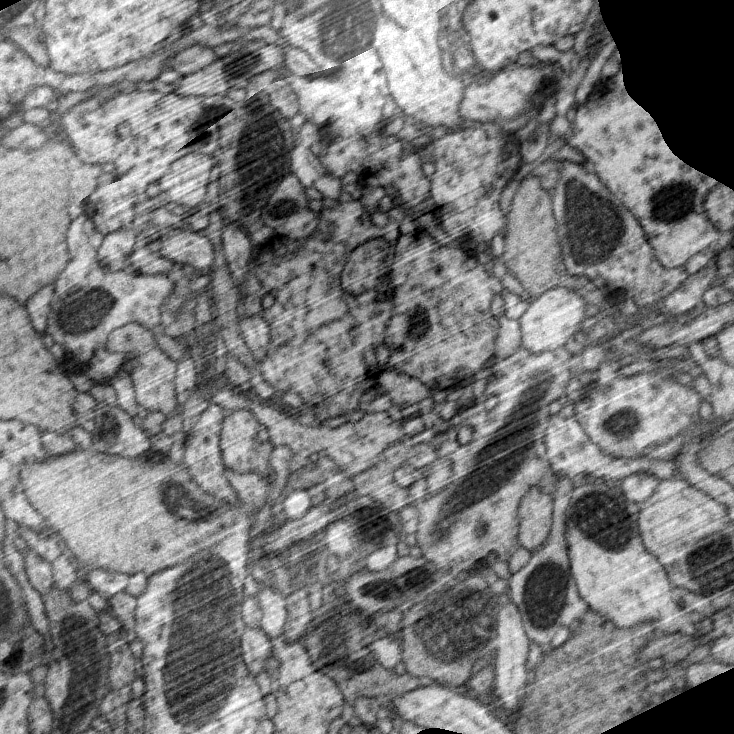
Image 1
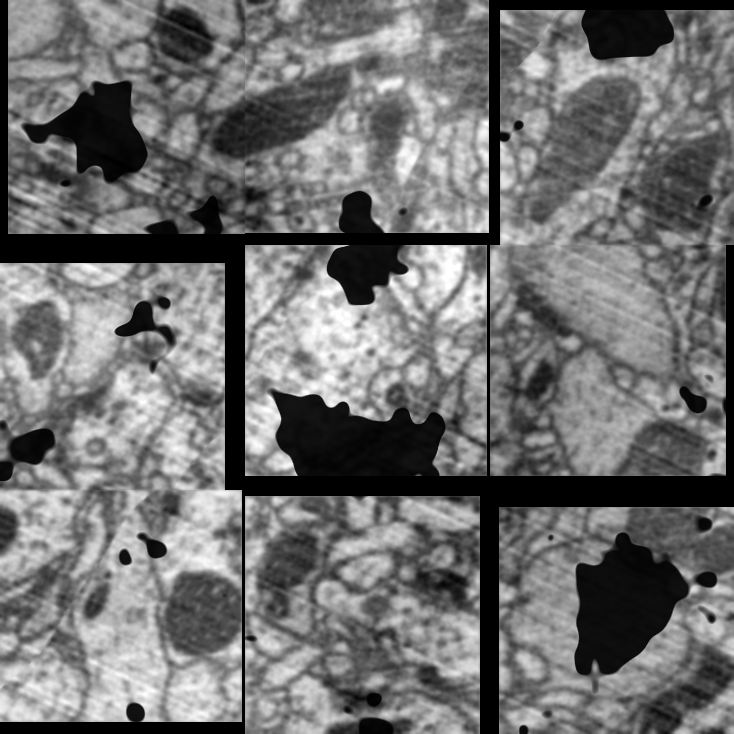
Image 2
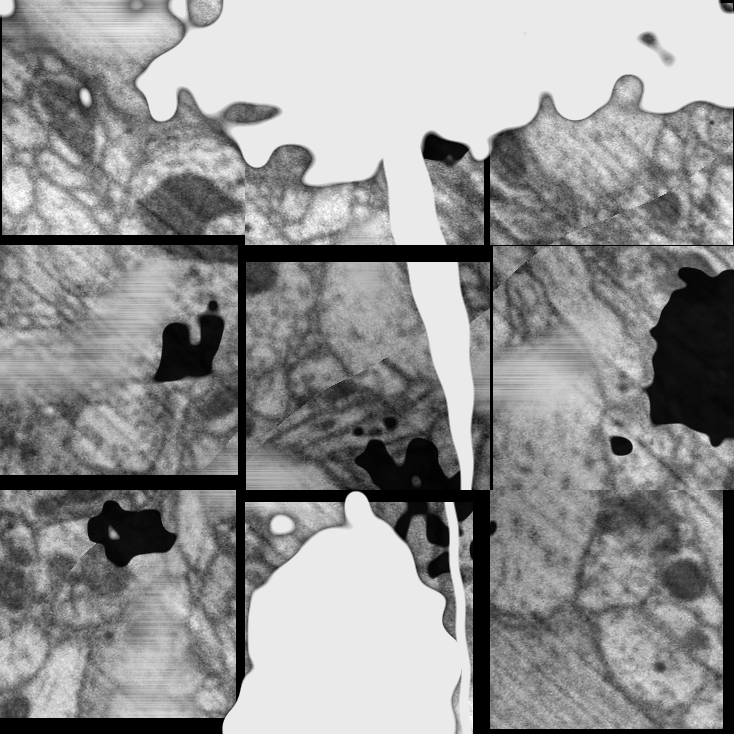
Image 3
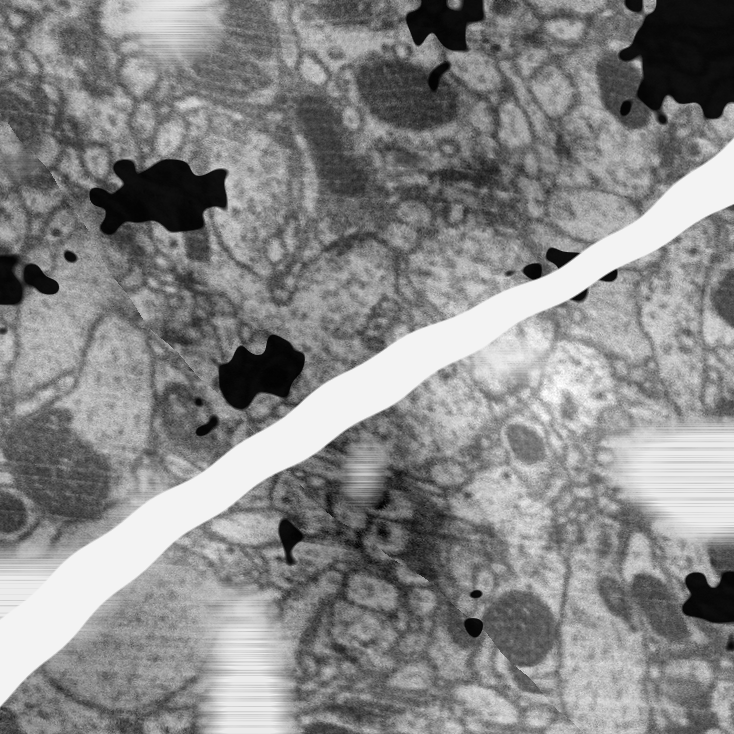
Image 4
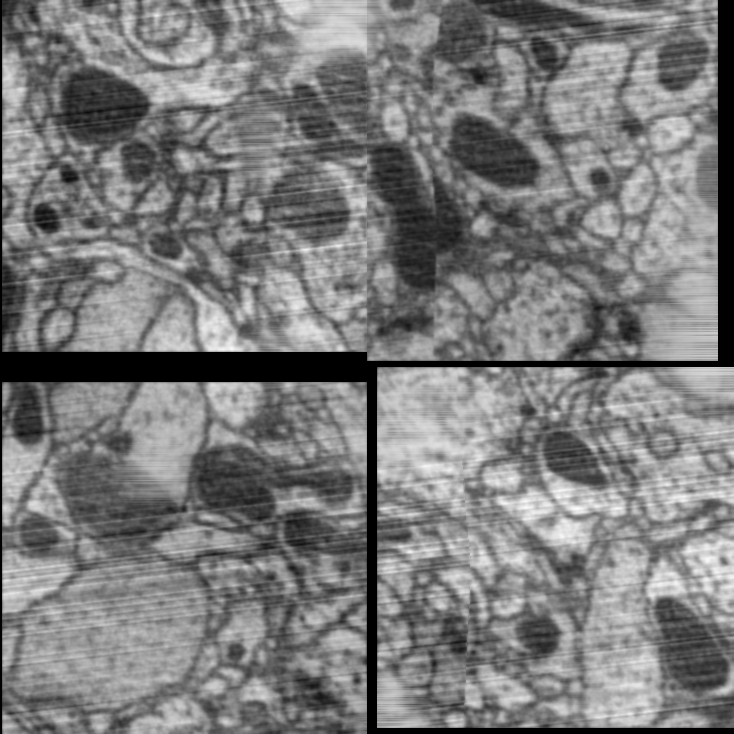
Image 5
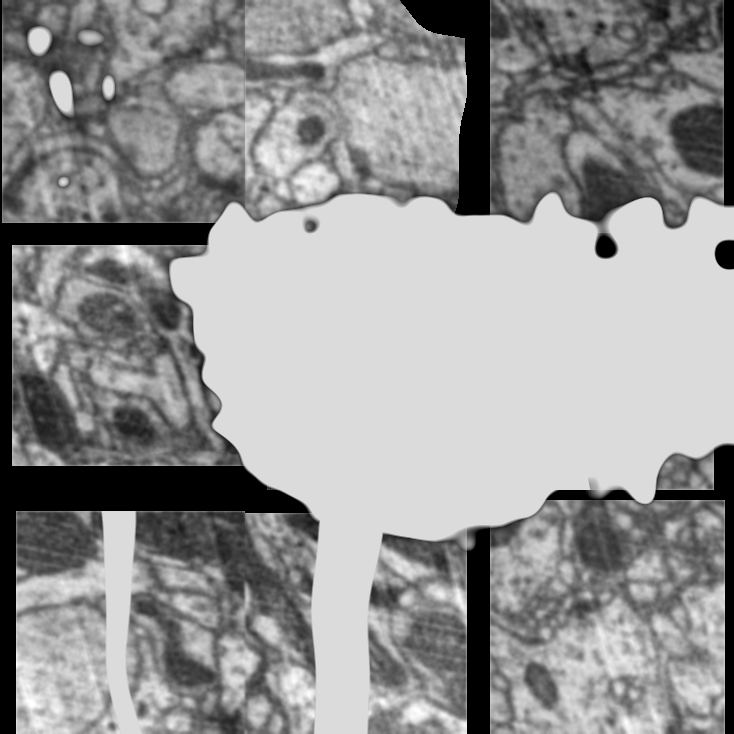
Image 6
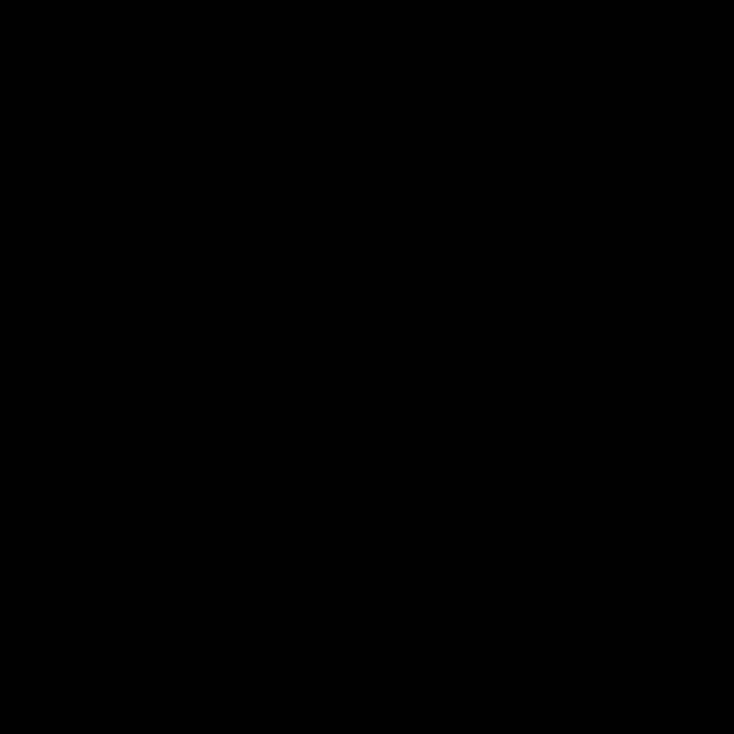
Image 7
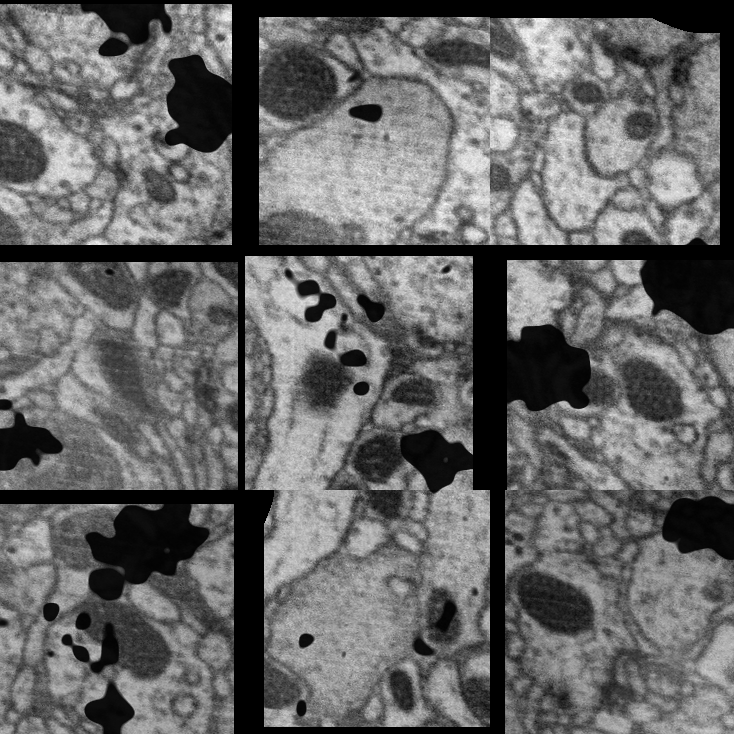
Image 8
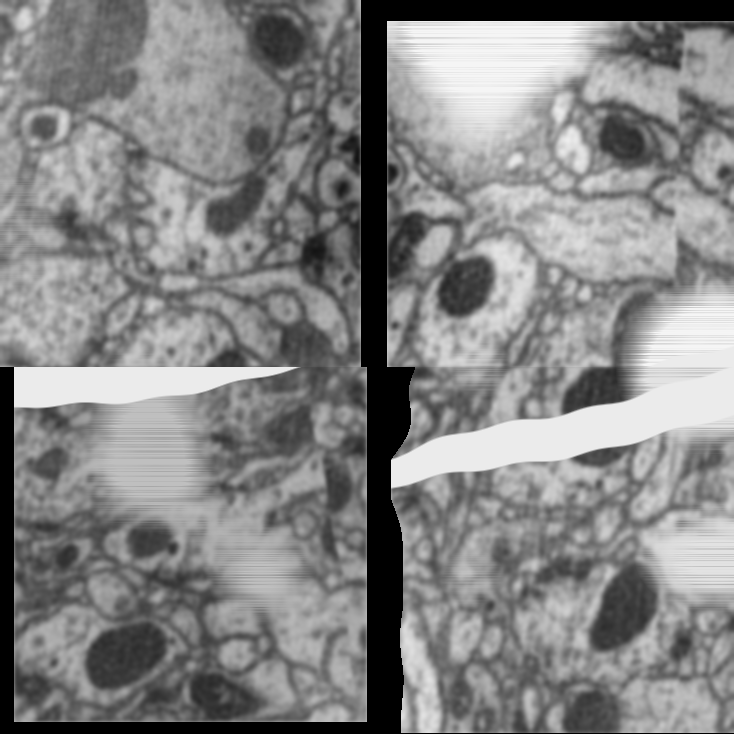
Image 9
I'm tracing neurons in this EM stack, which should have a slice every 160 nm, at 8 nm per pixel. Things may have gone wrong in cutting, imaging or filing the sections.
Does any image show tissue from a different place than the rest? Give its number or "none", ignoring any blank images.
3

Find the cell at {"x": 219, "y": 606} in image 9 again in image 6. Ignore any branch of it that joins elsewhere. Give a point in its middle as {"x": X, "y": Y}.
{"x": 164, "y": 386}

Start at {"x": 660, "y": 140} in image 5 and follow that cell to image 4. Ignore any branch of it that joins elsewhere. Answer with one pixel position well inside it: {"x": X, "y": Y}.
{"x": 567, "y": 29}

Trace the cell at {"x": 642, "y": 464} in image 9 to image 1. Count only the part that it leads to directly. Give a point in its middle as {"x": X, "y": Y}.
{"x": 184, "y": 183}

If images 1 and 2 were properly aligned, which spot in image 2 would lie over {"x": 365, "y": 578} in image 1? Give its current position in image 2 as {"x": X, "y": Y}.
{"x": 413, "y": 81}

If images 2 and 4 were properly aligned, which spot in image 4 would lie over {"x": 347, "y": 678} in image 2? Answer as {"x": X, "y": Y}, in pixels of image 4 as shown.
{"x": 393, "y": 694}

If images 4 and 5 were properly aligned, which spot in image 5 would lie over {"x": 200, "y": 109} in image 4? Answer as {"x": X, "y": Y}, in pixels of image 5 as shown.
{"x": 302, "y": 158}

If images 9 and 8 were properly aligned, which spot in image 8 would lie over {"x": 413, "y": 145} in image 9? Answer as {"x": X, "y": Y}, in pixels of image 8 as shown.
{"x": 376, "y": 688}

